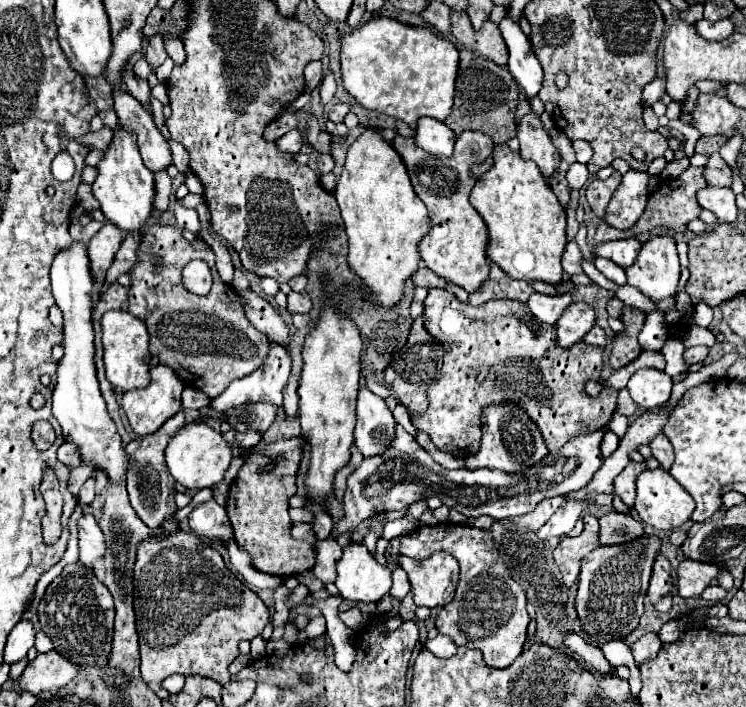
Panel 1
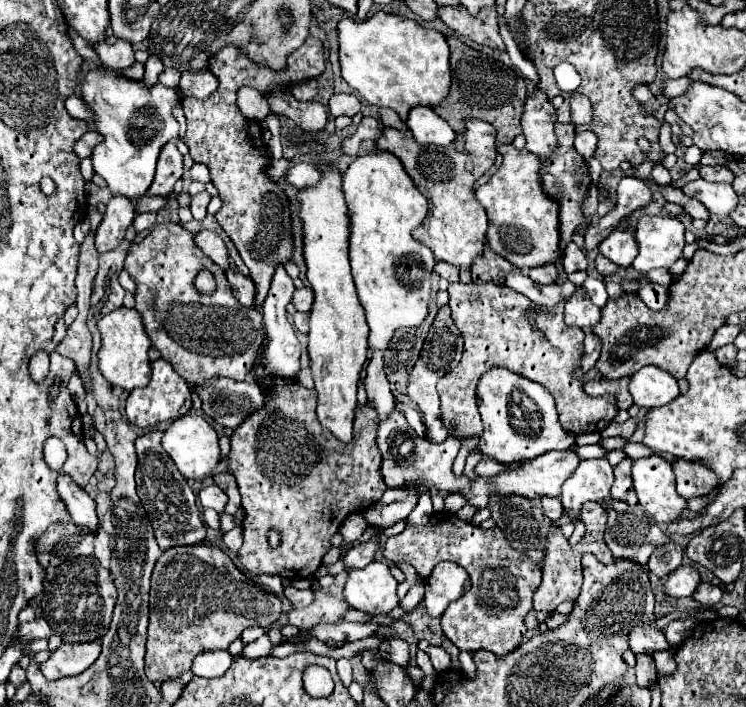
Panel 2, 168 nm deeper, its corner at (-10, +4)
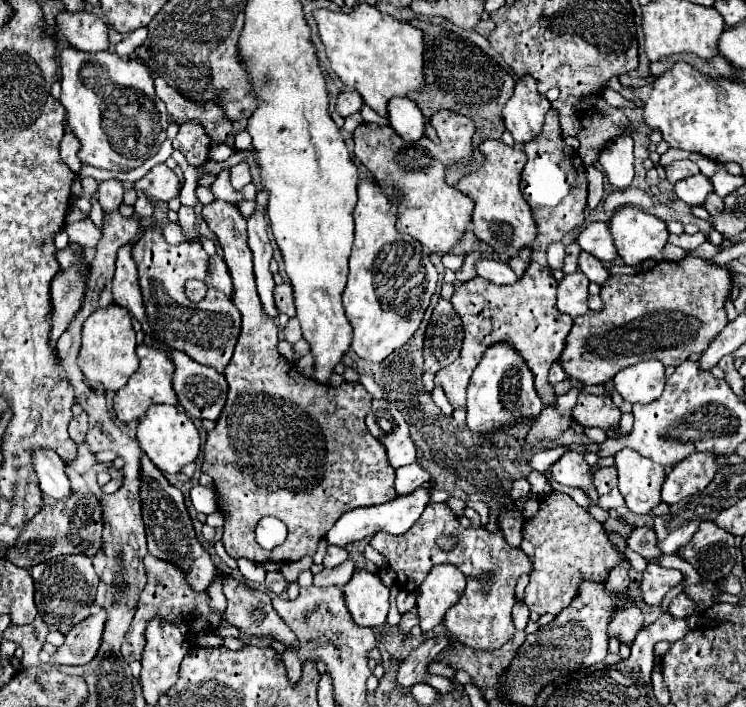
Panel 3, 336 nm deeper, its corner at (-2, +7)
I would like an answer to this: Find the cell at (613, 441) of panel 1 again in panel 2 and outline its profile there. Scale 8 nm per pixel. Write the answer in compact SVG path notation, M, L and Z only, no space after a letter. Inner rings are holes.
M592 444L592 446L578 446L576 448L580 458L606 458L608 450L602 448L600 444Z

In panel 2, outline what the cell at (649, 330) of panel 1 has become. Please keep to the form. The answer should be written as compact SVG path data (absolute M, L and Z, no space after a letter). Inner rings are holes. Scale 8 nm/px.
M646 284L644 288L638 290L638 296L652 310L662 310L668 304L668 288L664 288L660 284Z

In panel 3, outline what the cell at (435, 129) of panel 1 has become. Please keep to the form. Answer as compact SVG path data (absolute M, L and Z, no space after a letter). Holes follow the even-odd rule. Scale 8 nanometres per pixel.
M394 97L388 101L388 121L390 127L406 141L418 141L424 137L426 117L406 97Z

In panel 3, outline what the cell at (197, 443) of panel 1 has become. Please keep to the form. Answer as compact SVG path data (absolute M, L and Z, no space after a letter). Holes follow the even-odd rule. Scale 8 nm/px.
M150 405L136 429L140 449L162 473L178 473L182 465L192 463L200 453L200 435L190 417L178 405Z

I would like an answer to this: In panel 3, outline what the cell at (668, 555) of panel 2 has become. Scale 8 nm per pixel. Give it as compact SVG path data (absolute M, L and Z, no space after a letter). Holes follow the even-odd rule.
M644 525L644 527L636 527L632 529L630 537L626 537L626 545L640 553L644 559L652 559L652 557L660 557L660 549L656 547L656 535L654 535L654 529Z

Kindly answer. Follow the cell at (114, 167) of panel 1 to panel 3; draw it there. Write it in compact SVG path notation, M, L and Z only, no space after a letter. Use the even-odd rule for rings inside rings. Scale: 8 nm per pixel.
M66 47L60 53L62 95L66 125L80 141L78 157L84 165L128 171L154 157L166 141L168 113L154 91L150 69L138 59L120 59L112 51L86 53Z

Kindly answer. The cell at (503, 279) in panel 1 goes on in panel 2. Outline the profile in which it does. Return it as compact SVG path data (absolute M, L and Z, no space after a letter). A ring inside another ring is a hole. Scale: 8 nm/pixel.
M486 248L484 256L474 260L474 266L470 270L476 284L486 284L486 282L502 284L502 280L506 278L506 272L512 272L512 264L506 262L506 258L492 252L490 248Z

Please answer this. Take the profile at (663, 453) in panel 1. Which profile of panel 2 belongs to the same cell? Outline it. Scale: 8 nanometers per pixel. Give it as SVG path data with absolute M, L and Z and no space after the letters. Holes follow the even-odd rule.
M674 458L672 468L674 468L674 474L676 474L678 494L684 496L684 498L708 494L712 488L718 486L714 472L708 470L708 468L702 468L702 464L690 464L682 458Z

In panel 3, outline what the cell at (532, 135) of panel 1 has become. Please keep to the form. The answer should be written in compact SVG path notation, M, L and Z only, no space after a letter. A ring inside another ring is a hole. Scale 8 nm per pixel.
M530 75L520 77L514 85L514 95L502 109L504 125L518 145L532 141L542 131L548 109L550 101L538 93L536 81Z

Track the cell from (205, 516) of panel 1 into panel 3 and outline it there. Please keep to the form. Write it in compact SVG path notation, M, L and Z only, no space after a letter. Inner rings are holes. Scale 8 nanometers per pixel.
M194 485L190 489L190 499L196 511L210 515L214 511L218 511L218 503L216 503L216 491L210 487L202 487L202 485Z

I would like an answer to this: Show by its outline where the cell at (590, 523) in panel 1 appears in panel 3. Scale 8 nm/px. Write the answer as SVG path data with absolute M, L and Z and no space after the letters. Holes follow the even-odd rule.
M566 493L540 497L540 509L524 521L522 537L536 547L534 575L524 591L524 603L538 615L558 615L578 595L582 581L608 581L610 569L622 563L622 555L610 545L602 525Z

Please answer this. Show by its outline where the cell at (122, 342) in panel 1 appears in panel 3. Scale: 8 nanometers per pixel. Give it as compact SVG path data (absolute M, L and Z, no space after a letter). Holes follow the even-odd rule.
M108 305L96 309L82 327L82 349L78 365L94 391L118 391L130 379L130 373L138 369L136 357L136 331L132 329L132 317L128 309L120 305Z

